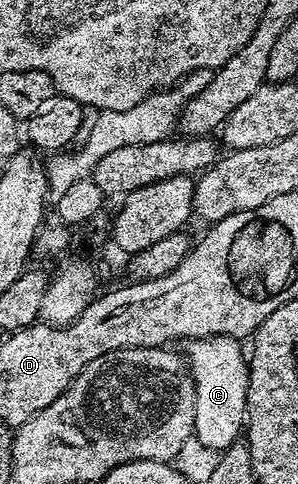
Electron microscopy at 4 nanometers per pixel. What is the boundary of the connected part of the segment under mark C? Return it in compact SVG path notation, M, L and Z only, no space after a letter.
M209 336L185 343L185 357L195 380L195 430L194 438L204 446L224 451L237 443L247 415L249 363L240 346L241 341L232 336Z

